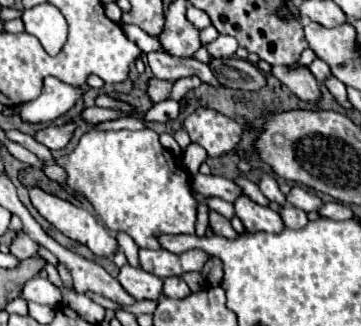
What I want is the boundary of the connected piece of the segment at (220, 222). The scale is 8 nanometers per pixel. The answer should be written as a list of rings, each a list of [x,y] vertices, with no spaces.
[[[208,212],[210,214],[210,228],[214,230],[214,234],[220,234],[220,236],[236,236],[236,230],[230,226],[230,220],[226,220],[224,216],[216,214],[216,212]]]

